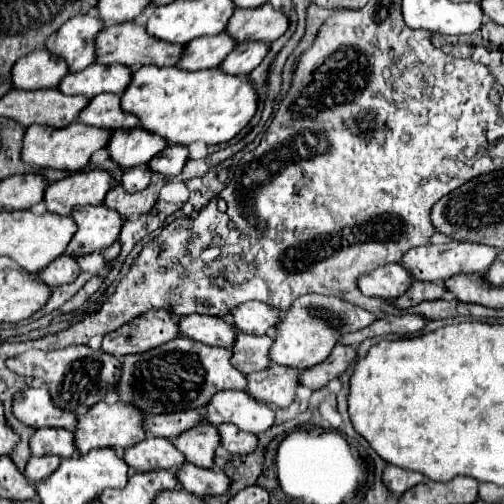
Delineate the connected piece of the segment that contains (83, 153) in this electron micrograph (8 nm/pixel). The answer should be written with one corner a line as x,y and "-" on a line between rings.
74,122
66,128
50,128
50,126
30,126
24,134
24,148
22,148
22,160
32,166
48,166
56,170
68,170
78,172
88,162
90,156
104,148
110,140
112,132
102,132
102,128
90,128
82,122

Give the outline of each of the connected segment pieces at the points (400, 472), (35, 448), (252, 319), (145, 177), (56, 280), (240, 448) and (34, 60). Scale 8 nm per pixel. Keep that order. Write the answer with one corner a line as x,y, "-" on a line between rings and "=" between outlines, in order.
386,466
386,468
384,468
384,474
382,474
384,486
386,486
392,494
396,494
396,496
404,494
408,488
420,484
422,480
424,480
424,478
422,478
420,472
408,472
408,470
398,468
398,466
=
38,428
30,436
30,450
34,456
54,454
60,458
70,458
74,448
74,434
64,428
=
246,302
234,308
232,314
232,324
240,332
246,334
266,334
268,328
272,328
278,322
280,312
268,304
262,302
=
148,166
130,168
130,170
126,170
124,176
122,176
122,186
124,186
128,192
138,192
138,190
144,190
146,186
150,186
152,176
154,176
154,172
150,172
=
62,254
48,268
44,268
40,278
46,280
46,284
50,284
50,286
62,286
62,284
74,282
78,278
78,274
80,274
80,268
78,268
76,258
=
234,424
218,426
220,446
226,448
230,454
248,454
256,448
256,436
250,432
238,430
=
46,48
34,50
28,56
20,58
12,68
12,82
18,90
40,90
56,88
60,80
68,74
66,62
54,58

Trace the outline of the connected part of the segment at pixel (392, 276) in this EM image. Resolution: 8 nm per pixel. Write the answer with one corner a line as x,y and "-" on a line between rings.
400,264
380,266
358,278
358,288
364,296
394,300
402,296
412,284
410,274

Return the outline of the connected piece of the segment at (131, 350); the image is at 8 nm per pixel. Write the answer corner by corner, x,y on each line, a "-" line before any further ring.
150,310
102,340
102,350
112,356
140,354
180,336
176,318
166,310

